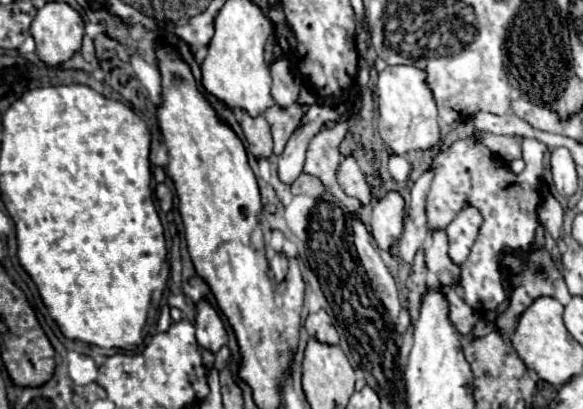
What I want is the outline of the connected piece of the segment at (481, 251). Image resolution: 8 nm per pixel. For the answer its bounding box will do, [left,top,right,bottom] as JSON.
[427,138,541,312]

